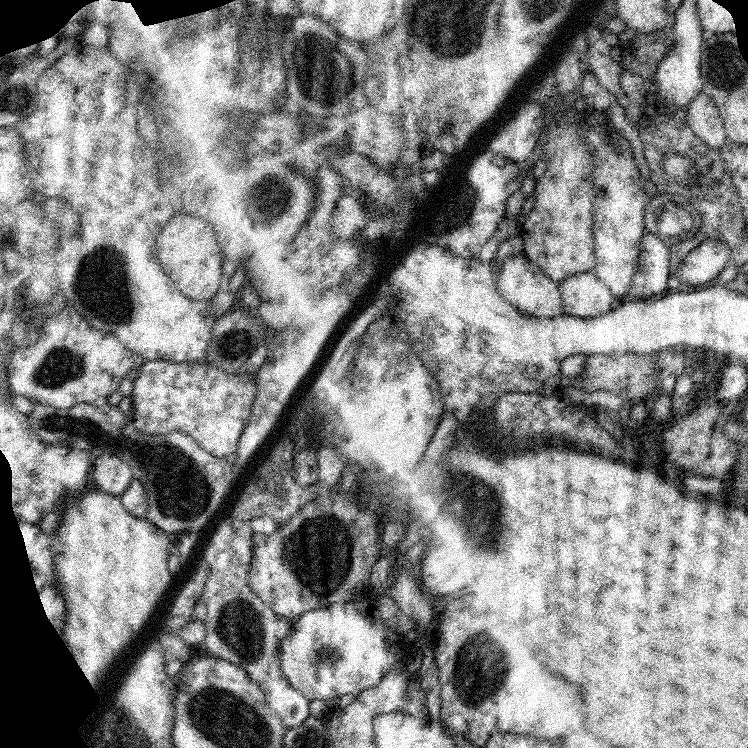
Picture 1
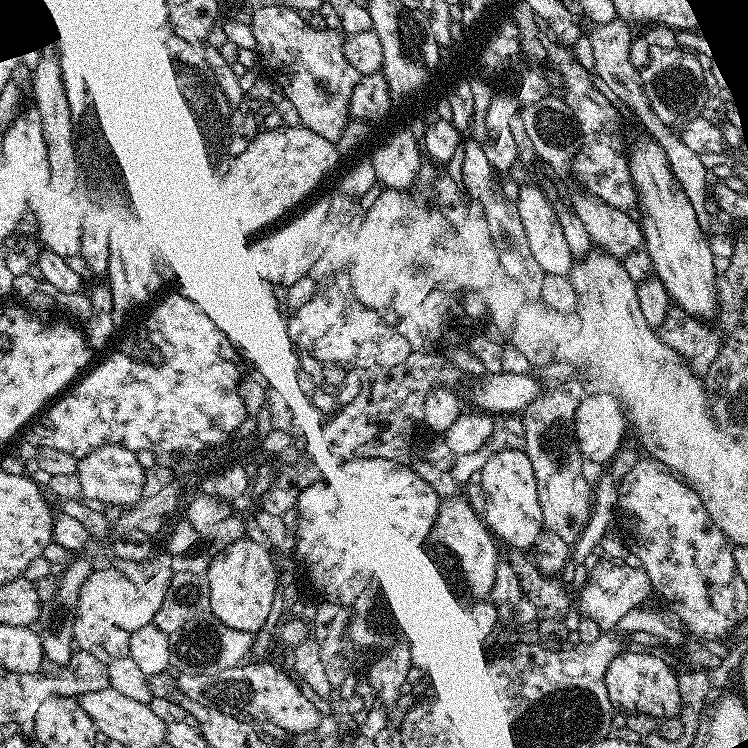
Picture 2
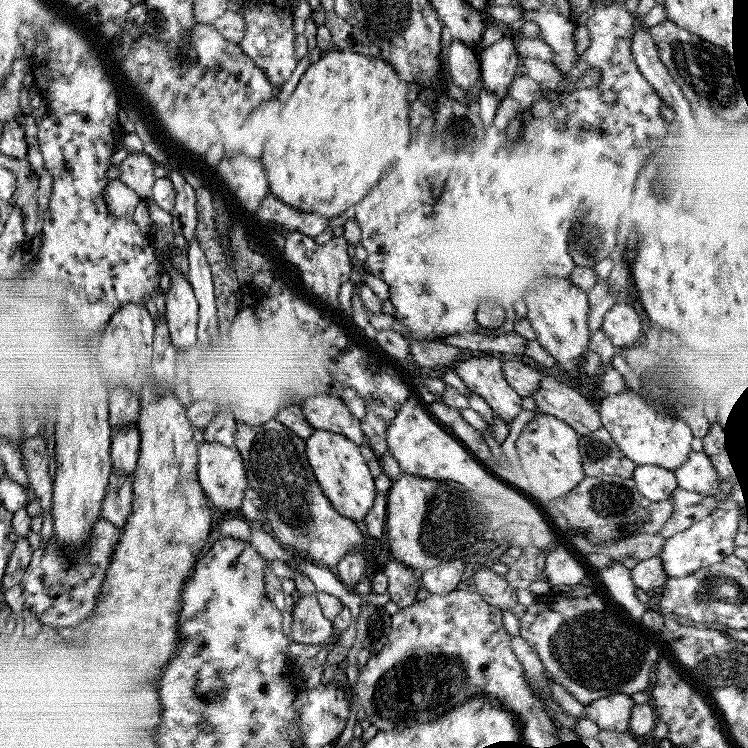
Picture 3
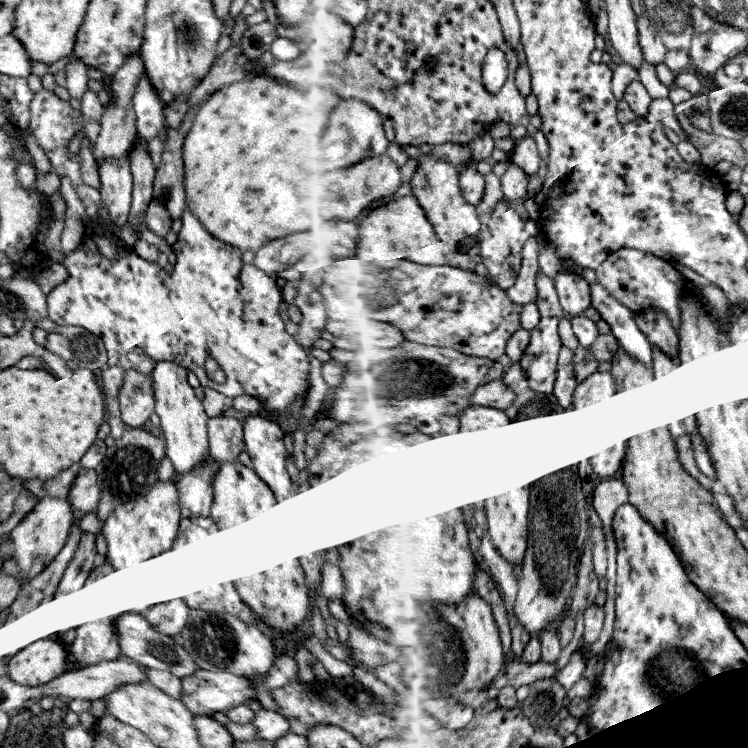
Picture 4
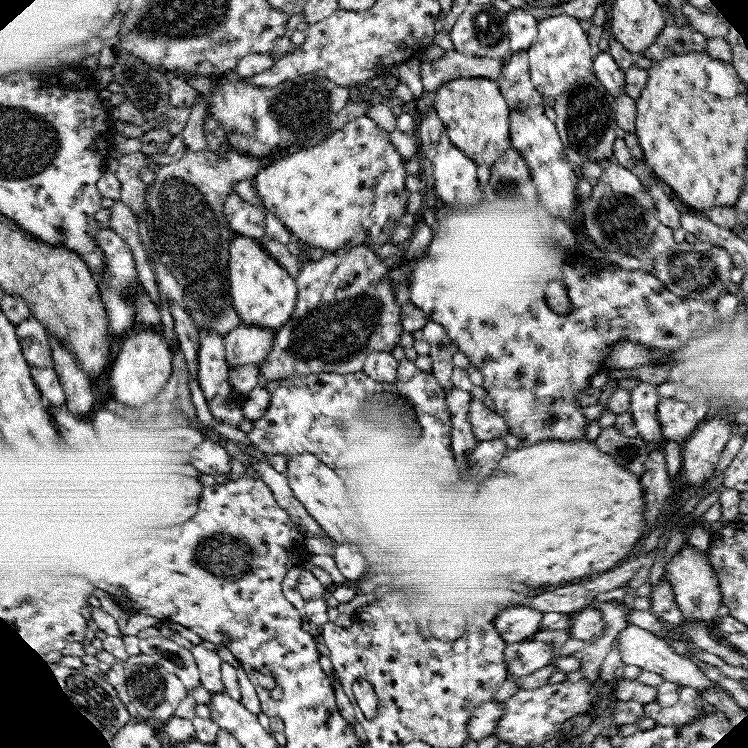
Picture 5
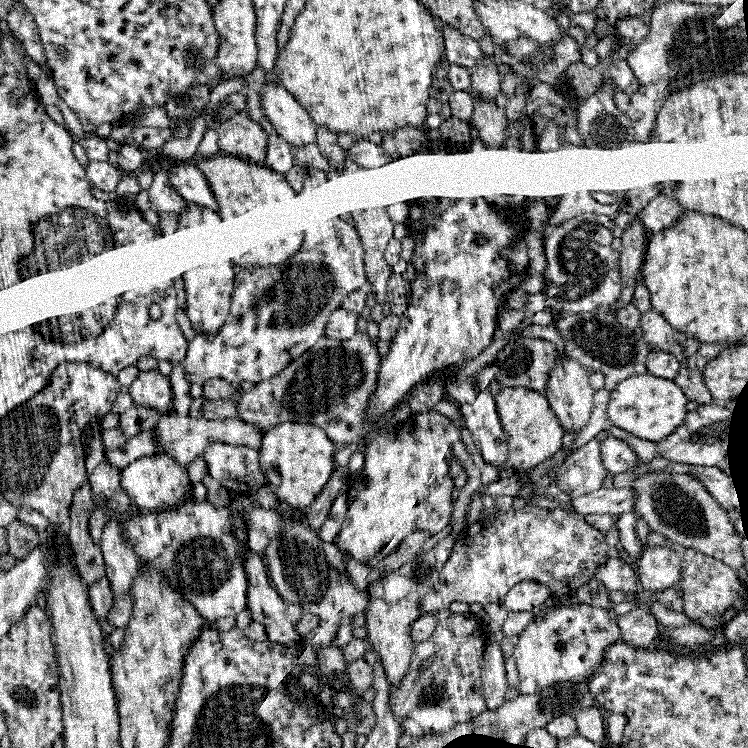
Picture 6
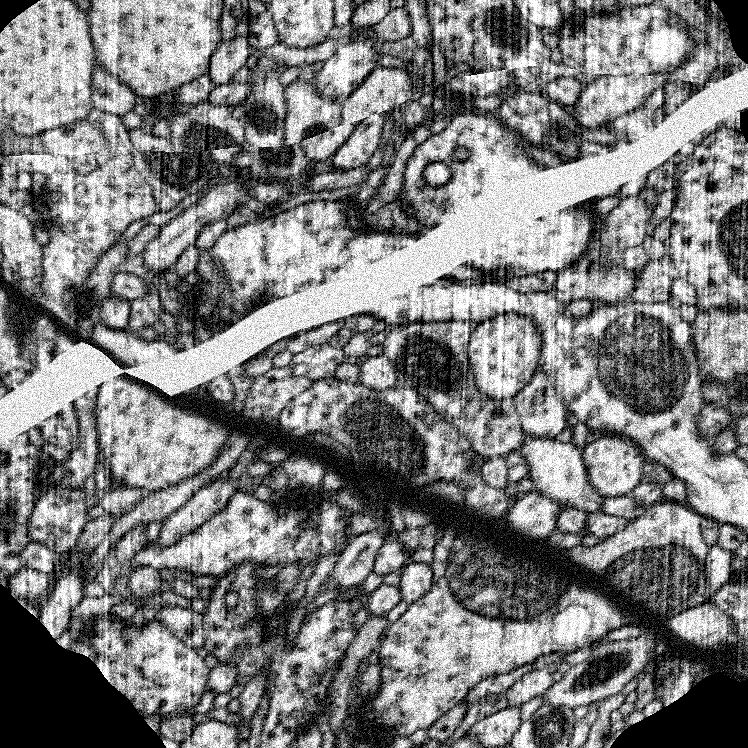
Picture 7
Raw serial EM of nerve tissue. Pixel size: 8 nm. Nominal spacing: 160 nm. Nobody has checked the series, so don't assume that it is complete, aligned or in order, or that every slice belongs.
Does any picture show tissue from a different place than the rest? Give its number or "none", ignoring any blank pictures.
1

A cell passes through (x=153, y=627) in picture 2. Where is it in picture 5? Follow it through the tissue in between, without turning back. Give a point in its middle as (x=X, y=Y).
(x=520, y=27)

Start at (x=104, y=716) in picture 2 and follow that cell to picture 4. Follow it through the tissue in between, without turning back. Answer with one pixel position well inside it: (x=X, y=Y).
(x=166, y=721)

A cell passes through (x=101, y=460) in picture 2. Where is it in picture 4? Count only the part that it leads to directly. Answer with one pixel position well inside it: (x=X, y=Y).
(x=183, y=416)

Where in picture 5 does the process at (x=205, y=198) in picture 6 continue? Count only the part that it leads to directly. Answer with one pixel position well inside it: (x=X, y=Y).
(x=349, y=558)

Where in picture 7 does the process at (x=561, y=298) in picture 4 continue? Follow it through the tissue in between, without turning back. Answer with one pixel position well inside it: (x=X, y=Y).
(x=528, y=517)

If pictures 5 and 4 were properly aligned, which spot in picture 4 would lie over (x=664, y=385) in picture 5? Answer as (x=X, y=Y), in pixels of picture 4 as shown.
(x=116, y=254)

